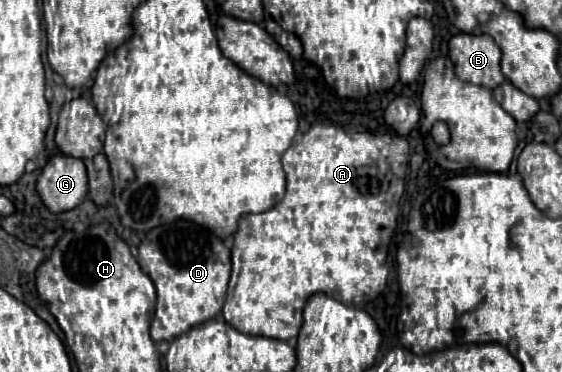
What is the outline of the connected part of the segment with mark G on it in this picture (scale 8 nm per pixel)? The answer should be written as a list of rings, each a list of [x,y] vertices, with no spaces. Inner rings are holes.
[[[57,154],[37,178],[37,192],[53,212],[67,212],[87,198],[87,170],[79,158]]]

